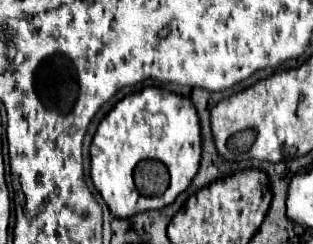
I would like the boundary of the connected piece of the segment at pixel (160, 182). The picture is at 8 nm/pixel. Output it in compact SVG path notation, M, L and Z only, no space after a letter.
M162 88L134 92L108 112L92 138L90 176L112 216L132 218L140 212L158 210L172 204L190 186L200 162L200 142L194 142L192 132L194 124L198 124L198 114L192 102Z

